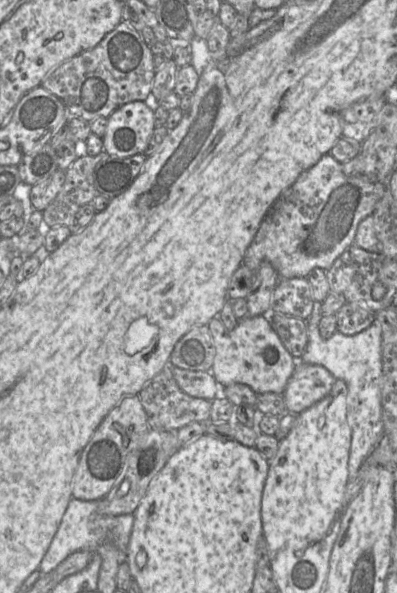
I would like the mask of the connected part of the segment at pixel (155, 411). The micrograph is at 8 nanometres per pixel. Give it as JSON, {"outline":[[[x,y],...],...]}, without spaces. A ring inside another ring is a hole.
{"outline":[[[165,367],[138,393],[147,414],[148,426],[153,430],[178,431],[192,422],[210,421],[211,401],[183,392],[173,377],[171,367]]]}

